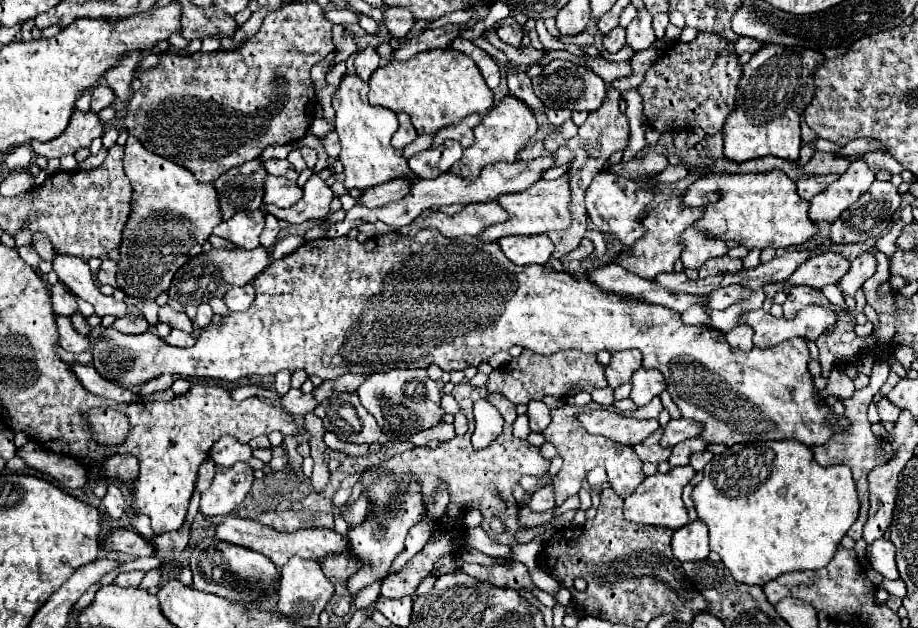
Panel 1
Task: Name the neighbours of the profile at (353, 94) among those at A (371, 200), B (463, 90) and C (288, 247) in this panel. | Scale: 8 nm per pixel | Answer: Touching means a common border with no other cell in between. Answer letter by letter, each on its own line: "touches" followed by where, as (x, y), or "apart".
A: touches (389, 180)
B: touches (377, 105)
C: apart

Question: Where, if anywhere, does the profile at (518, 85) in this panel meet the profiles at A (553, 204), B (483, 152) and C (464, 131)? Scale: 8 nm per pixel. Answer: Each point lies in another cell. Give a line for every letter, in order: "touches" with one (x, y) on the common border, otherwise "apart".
A: apart
B: touches (523, 101)
C: apart

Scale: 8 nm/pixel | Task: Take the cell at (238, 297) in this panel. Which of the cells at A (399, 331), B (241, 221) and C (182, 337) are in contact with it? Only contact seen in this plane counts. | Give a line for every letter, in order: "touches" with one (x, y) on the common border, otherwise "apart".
A: touches (251, 302)
B: apart
C: apart

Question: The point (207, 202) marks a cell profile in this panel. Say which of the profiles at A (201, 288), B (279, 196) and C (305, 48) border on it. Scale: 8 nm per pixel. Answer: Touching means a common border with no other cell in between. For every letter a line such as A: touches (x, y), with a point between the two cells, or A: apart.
A: touches (180, 267)
B: apart
C: touches (168, 159)

